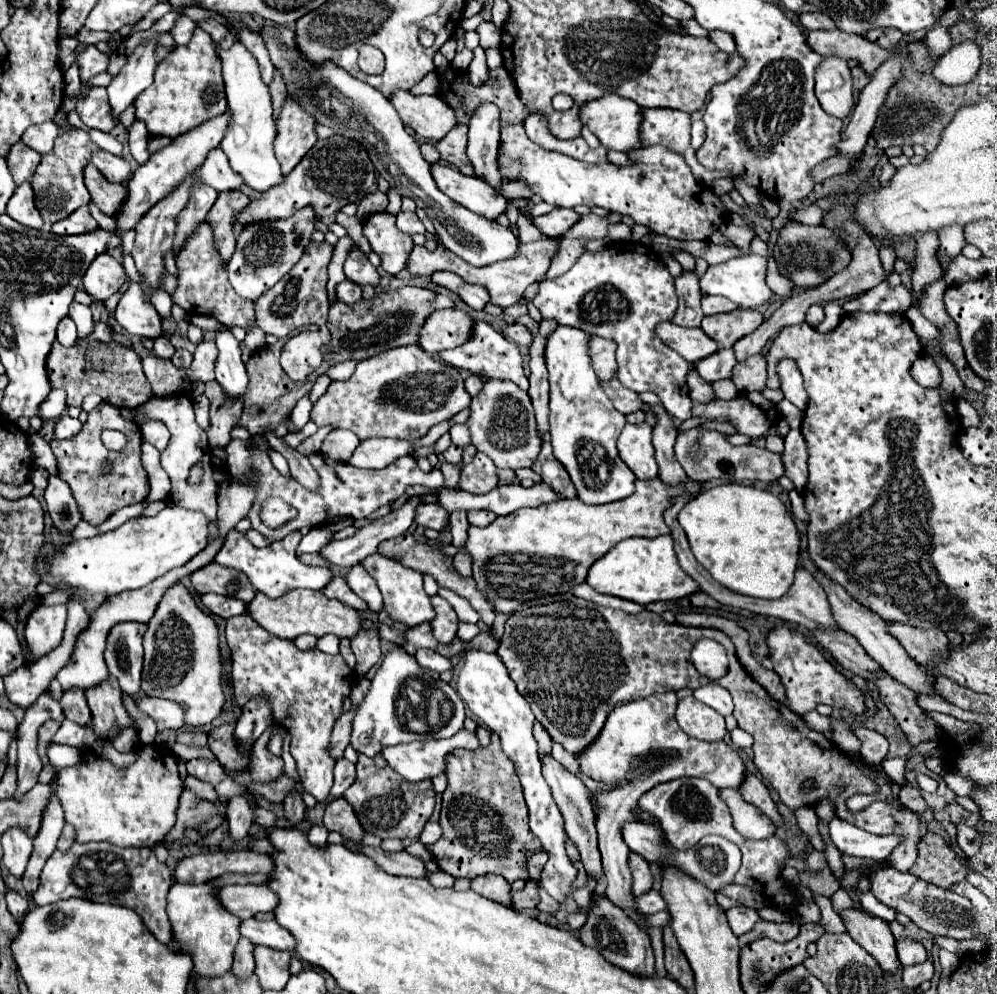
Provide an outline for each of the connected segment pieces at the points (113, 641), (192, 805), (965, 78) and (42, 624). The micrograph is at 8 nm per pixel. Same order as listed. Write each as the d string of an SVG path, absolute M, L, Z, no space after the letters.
M121 622L109 630L105 662L109 674L117 678L123 692L137 696L141 690L141 666L143 666L143 634L147 624Z
M183 790L181 798L179 798L179 808L177 808L177 824L173 826L173 830L167 834L165 840L181 840L183 838L183 830L185 828L197 828L205 834L213 832L227 814L227 802L225 800L215 800L209 802L205 798L199 798L195 792L191 790Z
M963 42L961 46L953 46L937 62L937 66L933 70L935 78L939 82L949 84L949 86L969 82L981 66L981 54L979 52L981 50L977 50L977 46L973 46L973 42Z
M67 604L57 606L39 606L25 626L25 638L35 658L41 658L55 650L63 640L67 620Z

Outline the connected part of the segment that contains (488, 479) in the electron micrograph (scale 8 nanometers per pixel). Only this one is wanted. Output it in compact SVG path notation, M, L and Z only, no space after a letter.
M477 452L475 460L461 470L459 486L471 494L487 494L499 486L497 468L489 462L489 458L485 458L485 454Z

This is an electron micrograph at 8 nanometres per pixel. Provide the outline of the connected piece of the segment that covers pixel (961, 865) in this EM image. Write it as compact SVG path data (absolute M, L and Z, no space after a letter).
M927 832L919 844L921 846L917 846L917 860L909 868L911 874L939 888L951 888L953 884L965 880L965 872L969 868L967 858L959 860L941 836Z

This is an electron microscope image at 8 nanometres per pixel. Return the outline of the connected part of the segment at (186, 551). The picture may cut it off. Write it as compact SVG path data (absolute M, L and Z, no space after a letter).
M165 506L157 516L131 518L113 532L85 540L67 540L65 550L57 550L47 562L47 572L59 582L59 588L65 586L73 592L91 594L119 594L141 588L169 570L187 564L207 546L207 538L209 520L203 512Z

